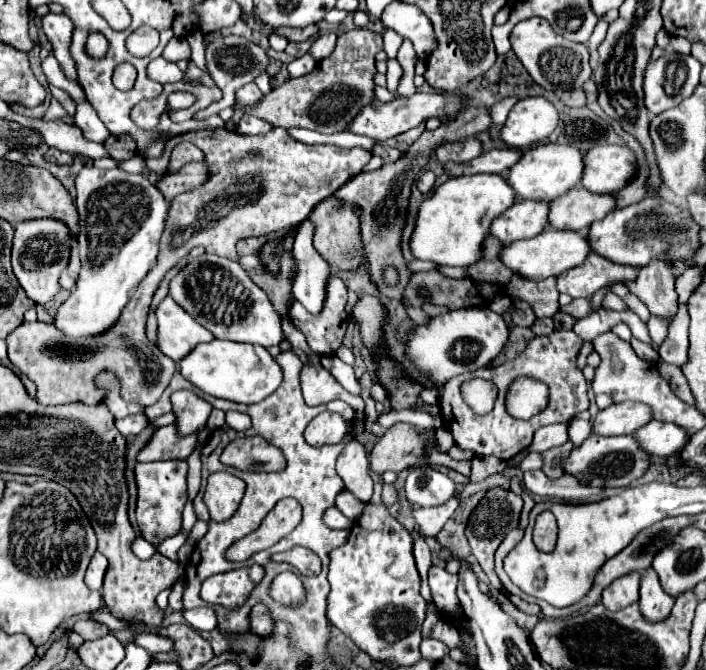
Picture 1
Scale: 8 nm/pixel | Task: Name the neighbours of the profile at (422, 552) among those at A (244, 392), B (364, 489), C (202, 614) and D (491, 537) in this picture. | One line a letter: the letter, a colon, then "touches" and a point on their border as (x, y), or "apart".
A: apart
B: apart
C: apart
D: apart

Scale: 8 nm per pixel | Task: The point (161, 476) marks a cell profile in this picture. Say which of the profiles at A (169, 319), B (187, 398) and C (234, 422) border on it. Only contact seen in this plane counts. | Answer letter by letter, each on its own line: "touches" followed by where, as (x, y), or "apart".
A: apart
B: apart
C: apart

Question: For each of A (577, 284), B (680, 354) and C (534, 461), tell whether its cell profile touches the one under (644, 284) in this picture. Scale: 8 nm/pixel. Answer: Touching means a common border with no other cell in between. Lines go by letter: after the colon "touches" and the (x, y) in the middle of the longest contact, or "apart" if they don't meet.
A: touches (635, 278)
B: touches (675, 314)
C: apart

